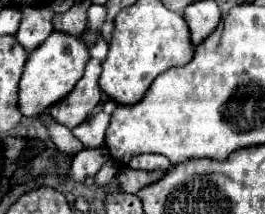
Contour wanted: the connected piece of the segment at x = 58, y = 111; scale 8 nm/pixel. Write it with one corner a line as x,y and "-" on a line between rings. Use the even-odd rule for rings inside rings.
90,60
86,66
84,76
78,80
78,84
74,86
74,90
60,100
58,104
54,104
50,108
50,116
66,126
66,128
76,128
78,124
82,124
92,110
96,108
96,104
100,102
100,86
98,86
98,76
100,76
100,60

